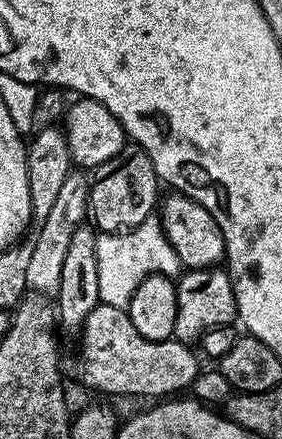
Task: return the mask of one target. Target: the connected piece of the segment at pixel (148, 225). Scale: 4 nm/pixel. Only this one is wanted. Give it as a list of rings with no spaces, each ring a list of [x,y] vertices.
[[[157,218],[145,219],[130,231],[102,233],[96,243],[96,273],[100,273],[100,300],[113,307],[129,308],[136,285],[149,275],[177,276],[183,270],[176,249],[166,239]]]

